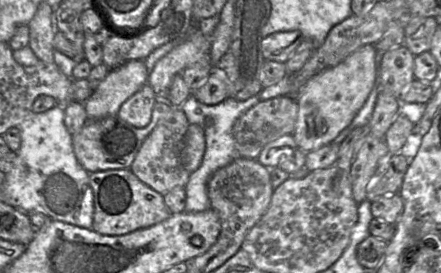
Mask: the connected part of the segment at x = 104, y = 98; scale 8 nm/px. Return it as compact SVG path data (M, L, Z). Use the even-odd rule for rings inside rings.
M130 60L110 69L105 79L84 102L88 119L116 116L121 105L148 81L144 60Z

